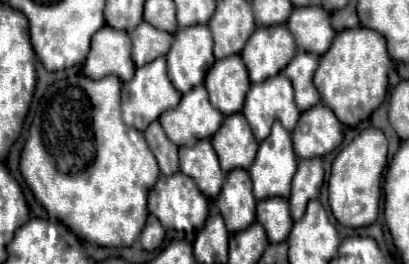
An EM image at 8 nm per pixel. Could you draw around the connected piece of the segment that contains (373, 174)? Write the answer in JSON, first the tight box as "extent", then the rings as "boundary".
{"extent":[328,129,388,227],"boundary":[[[364,129],[354,141],[350,141],[334,159],[332,173],[328,179],[328,195],[332,215],[344,227],[366,227],[376,221],[380,205],[380,181],[388,159],[388,141],[386,135],[376,129]]]}

